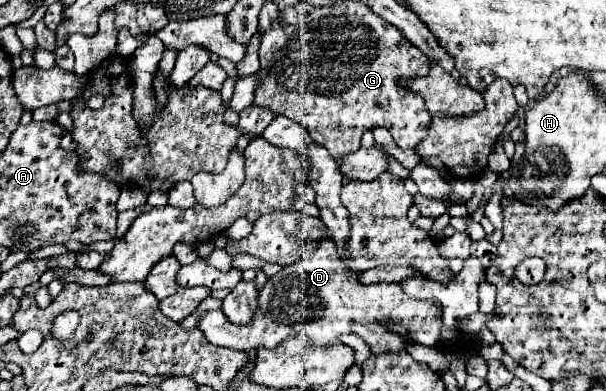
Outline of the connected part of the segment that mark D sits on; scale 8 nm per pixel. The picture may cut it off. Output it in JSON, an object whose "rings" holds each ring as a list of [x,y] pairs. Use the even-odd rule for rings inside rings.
{"rings":[[[332,240],[320,242],[312,254],[270,276],[256,302],[256,312],[248,324],[236,326],[228,322],[222,310],[212,310],[202,316],[198,328],[208,342],[216,346],[258,350],[274,348],[296,334],[304,334],[316,346],[332,346],[334,342],[340,342],[342,334],[354,334],[354,324],[382,326],[384,330],[410,340],[412,322],[440,316],[440,304],[436,300],[408,298],[398,284],[360,284],[352,270],[338,264],[338,248]]]}

